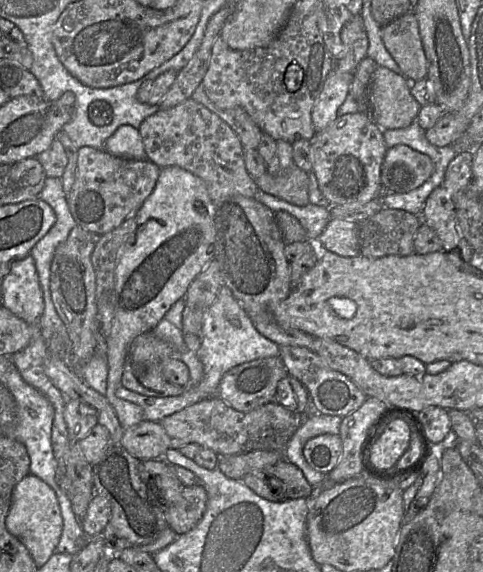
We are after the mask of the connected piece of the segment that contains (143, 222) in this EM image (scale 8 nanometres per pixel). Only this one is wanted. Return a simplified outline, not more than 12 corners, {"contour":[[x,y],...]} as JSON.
{"contour":[[161,169],[115,269],[105,396],[135,337],[153,331],[215,258],[205,182]]}

